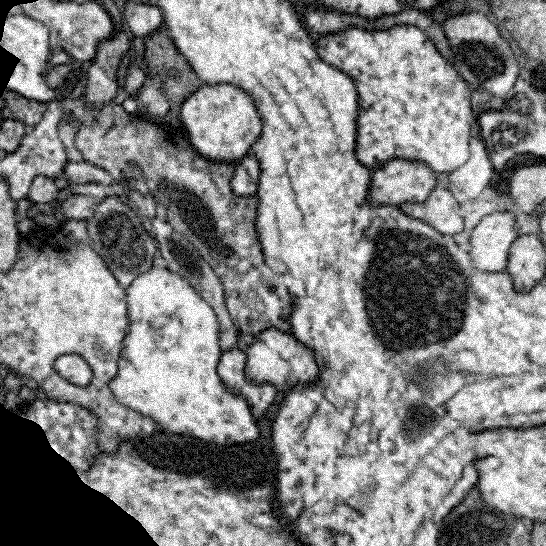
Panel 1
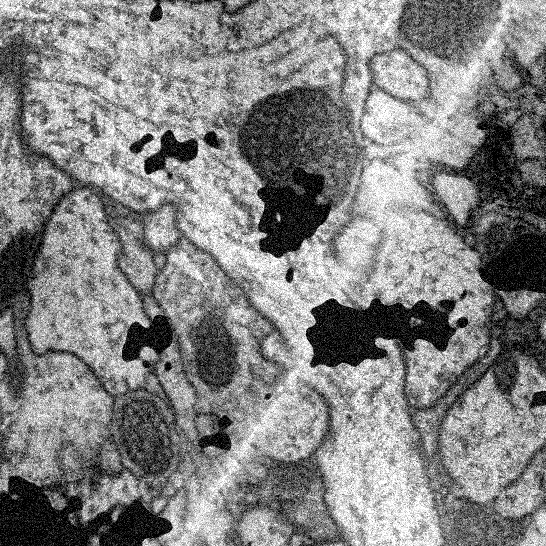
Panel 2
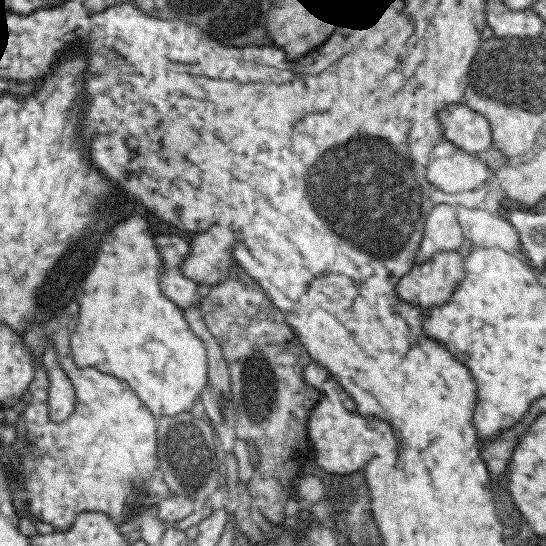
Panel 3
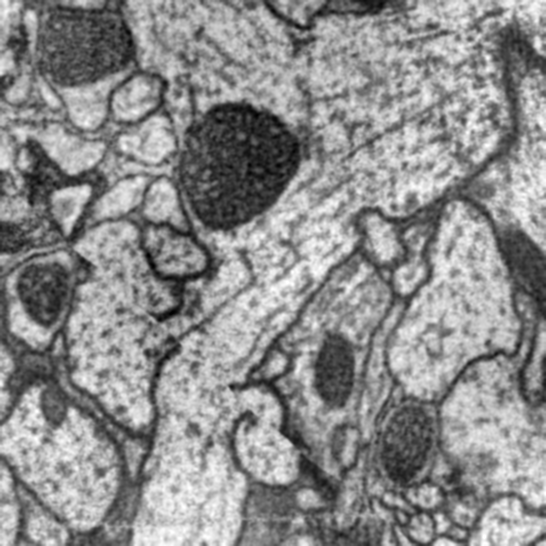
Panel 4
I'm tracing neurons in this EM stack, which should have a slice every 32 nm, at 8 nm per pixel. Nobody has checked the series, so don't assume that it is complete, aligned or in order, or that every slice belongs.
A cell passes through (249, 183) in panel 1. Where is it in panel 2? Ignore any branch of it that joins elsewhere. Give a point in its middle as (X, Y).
(272, 348)

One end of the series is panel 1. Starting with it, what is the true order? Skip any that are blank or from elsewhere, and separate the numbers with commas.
1, 3, 4, 2

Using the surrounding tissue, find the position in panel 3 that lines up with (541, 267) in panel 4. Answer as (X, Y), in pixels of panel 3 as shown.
(49, 283)

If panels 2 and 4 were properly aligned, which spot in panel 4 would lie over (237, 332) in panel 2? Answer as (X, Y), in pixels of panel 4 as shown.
(311, 346)

